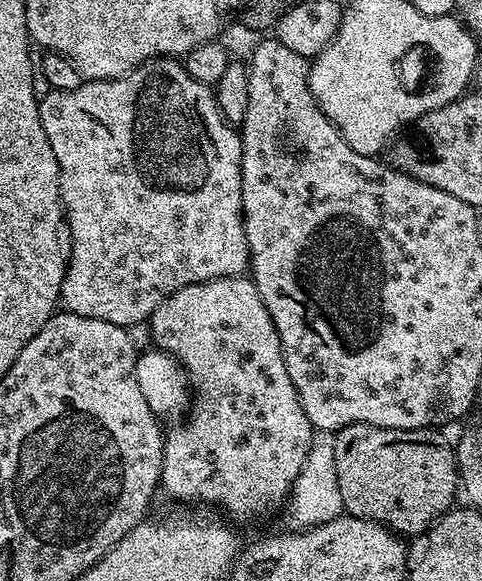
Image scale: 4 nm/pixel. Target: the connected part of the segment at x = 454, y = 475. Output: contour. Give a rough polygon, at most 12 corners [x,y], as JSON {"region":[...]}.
{"region":[[438,428],[335,433],[343,513],[426,534],[461,478]]}

